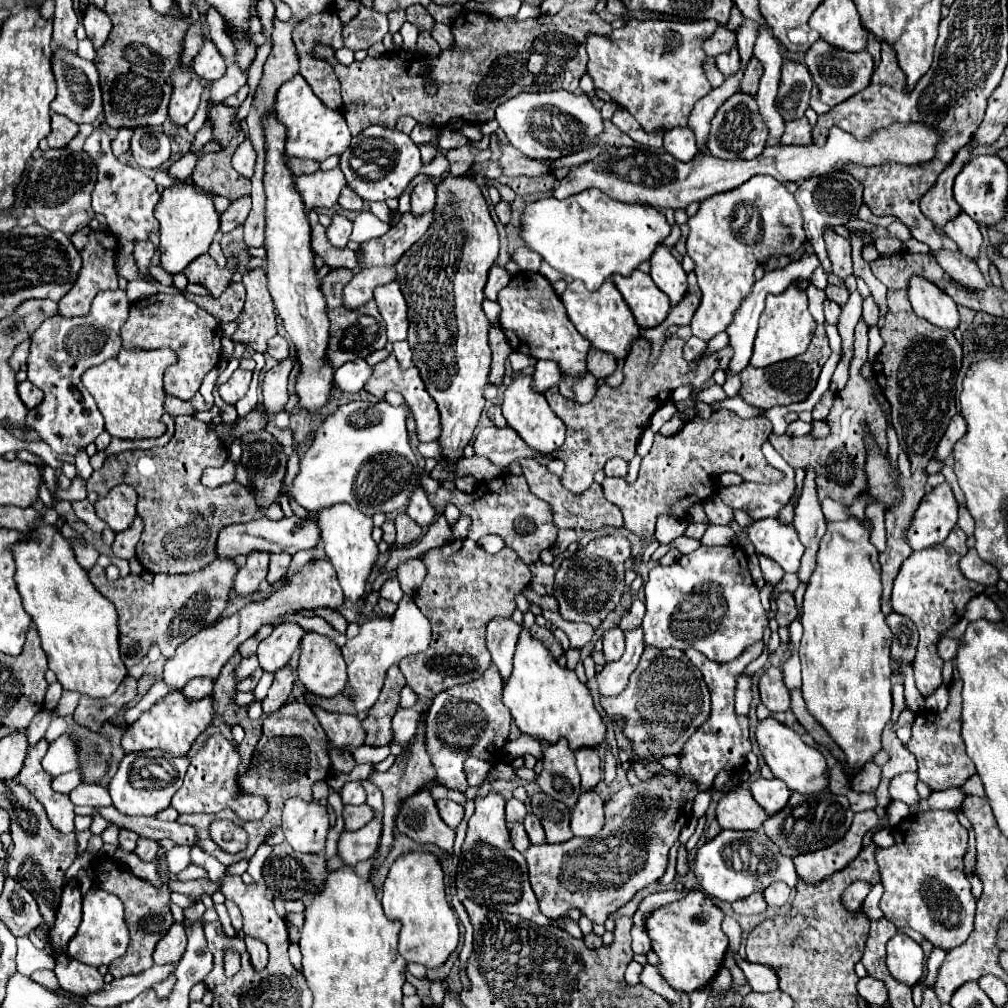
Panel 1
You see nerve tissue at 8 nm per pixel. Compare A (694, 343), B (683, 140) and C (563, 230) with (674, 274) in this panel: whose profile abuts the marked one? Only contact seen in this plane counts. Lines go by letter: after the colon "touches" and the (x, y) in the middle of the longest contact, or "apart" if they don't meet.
A: apart
B: apart
C: touches (654, 251)

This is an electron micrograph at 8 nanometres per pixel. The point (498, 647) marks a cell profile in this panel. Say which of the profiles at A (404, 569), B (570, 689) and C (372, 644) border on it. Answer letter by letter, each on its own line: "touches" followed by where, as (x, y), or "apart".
A: apart
B: touches (513, 655)
C: apart

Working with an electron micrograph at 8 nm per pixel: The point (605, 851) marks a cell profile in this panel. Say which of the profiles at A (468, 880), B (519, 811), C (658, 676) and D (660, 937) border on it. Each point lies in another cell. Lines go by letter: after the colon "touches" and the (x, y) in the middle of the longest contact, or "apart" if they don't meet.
A: touches (532, 887)
B: apart
C: touches (709, 699)
D: apart

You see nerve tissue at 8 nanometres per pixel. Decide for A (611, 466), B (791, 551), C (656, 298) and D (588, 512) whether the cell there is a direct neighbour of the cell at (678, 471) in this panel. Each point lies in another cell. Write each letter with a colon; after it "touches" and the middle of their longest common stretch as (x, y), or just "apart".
A: touches (615, 476)
B: apart
C: apart
D: touches (613, 503)

